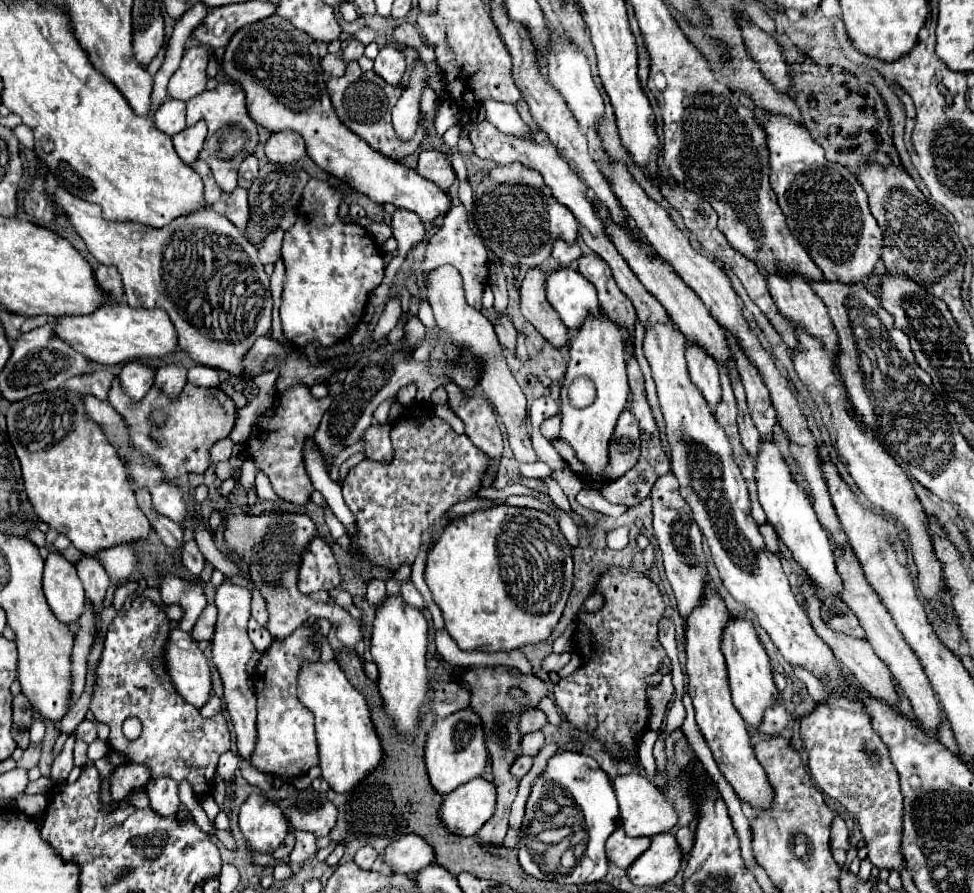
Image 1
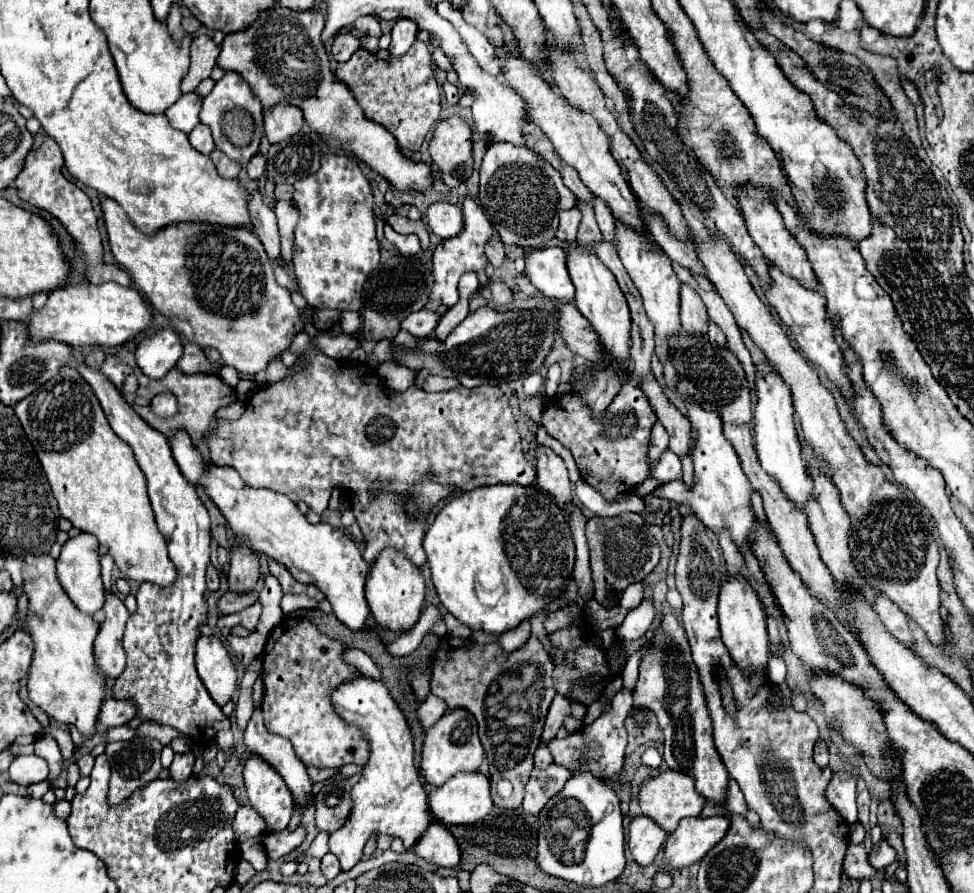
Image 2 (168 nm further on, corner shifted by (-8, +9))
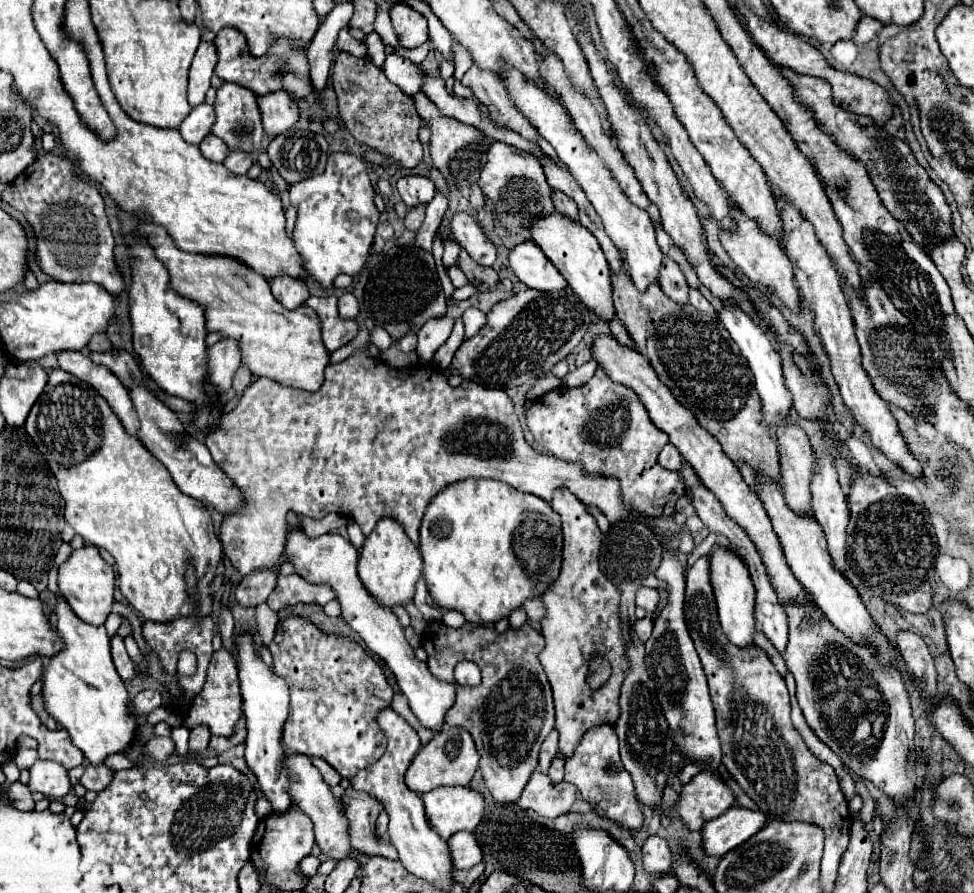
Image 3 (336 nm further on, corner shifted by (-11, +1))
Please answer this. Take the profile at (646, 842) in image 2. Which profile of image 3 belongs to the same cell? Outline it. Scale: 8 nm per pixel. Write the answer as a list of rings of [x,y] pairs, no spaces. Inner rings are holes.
[[[651,835],[641,847],[643,851],[643,867],[645,871],[657,875],[657,873],[667,873],[671,867],[671,851],[665,839]]]

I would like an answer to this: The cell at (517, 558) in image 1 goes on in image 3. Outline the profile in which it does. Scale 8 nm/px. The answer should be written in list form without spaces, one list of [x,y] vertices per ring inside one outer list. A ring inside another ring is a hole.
[[[473,479],[473,481],[461,481],[455,483],[453,487],[445,487],[443,493],[437,493],[433,503],[427,507],[427,513],[421,523],[421,555],[423,555],[423,577],[427,579],[429,585],[429,595],[433,601],[445,609],[445,611],[459,611],[469,623],[475,625],[493,625],[505,617],[509,617],[515,609],[519,609],[527,599],[535,599],[543,595],[559,577],[561,573],[561,561],[563,561],[563,531],[561,531],[561,519],[559,513],[541,497],[531,495],[531,493],[519,493],[517,489],[509,487],[507,483],[501,481],[491,481],[491,479]]]

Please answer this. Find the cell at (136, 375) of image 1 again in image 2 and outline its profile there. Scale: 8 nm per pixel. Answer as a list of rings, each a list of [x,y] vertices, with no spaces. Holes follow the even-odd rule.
[[[172,327],[158,329],[154,335],[144,337],[138,343],[134,354],[144,375],[162,379],[182,357],[182,339]]]

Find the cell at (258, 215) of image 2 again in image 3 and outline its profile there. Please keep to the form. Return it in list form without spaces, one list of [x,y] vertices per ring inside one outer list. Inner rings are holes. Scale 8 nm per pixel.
[[[285,273],[273,277],[273,281],[271,281],[271,291],[273,291],[275,299],[277,299],[279,303],[283,303],[285,307],[289,307],[289,309],[303,305],[305,299],[309,297],[307,285],[305,285],[301,279],[295,279],[295,277],[285,275]]]

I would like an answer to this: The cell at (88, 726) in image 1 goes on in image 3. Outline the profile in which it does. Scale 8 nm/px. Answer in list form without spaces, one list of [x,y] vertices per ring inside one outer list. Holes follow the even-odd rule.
[[[145,689],[145,691],[137,693],[131,703],[133,703],[135,715],[145,717],[145,715],[149,715],[153,709],[161,707],[161,705],[163,705],[163,699],[161,699],[161,693],[159,693],[159,691],[155,691],[155,689]]]

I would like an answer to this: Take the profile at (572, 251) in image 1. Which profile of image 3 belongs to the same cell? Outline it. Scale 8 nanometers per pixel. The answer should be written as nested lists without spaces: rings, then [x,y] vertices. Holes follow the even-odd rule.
[[[555,191],[555,195],[553,195],[553,203],[555,203],[555,209],[557,209],[561,215],[569,217],[571,221],[577,221],[577,219],[579,219],[577,203],[575,203],[573,199],[569,199],[567,195],[563,195],[561,191]]]

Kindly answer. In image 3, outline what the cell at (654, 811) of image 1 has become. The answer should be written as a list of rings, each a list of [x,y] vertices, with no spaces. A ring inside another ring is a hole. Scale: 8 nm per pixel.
[[[711,771],[697,773],[683,785],[673,811],[689,831],[699,831],[705,821],[719,817],[733,805],[733,793]]]

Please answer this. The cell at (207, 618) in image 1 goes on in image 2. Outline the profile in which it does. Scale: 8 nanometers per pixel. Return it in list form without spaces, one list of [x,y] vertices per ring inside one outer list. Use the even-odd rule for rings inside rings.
[[[228,591],[228,593],[220,599],[218,607],[220,607],[220,613],[230,615],[230,613],[242,611],[244,607],[250,607],[250,605],[256,603],[256,601],[258,601],[258,591],[250,591],[250,595],[234,595],[234,591]]]

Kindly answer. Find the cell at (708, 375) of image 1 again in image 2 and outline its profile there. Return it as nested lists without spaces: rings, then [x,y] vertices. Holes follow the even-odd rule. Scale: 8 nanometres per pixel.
[[[686,283],[680,285],[680,323],[690,335],[708,333],[708,315],[700,295]]]

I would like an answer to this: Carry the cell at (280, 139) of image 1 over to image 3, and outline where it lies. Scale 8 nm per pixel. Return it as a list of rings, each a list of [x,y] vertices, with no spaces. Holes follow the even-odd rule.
[[[269,93],[259,97],[259,109],[263,115],[263,129],[269,139],[287,133],[299,121],[297,101],[289,93]]]

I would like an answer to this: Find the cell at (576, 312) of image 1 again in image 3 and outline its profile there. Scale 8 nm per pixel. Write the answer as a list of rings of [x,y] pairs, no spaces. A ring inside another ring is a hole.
[[[531,241],[519,243],[511,251],[509,263],[515,275],[519,277],[519,281],[525,283],[529,289],[555,293],[567,287],[565,277],[557,271],[557,267],[553,267],[553,263],[545,257],[545,253],[541,253],[541,249]]]

